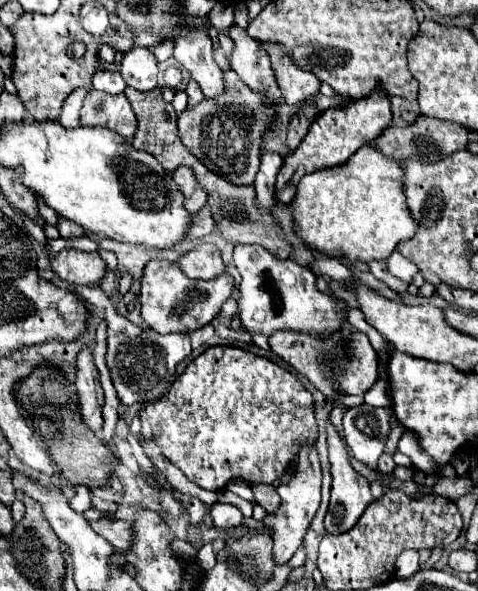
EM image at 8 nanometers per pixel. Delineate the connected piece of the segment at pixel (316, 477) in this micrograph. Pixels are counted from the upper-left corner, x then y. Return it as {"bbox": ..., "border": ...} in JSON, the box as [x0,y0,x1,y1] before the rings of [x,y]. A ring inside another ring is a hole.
{"bbox":[263,444,321,566],"border":[[[309,444],[301,446],[299,456],[297,456],[297,472],[289,484],[277,488],[277,494],[281,496],[281,506],[277,508],[277,512],[267,515],[263,524],[273,530],[273,534],[271,534],[273,560],[277,566],[283,566],[293,558],[295,550],[303,544],[303,538],[305,538],[305,534],[311,526],[311,520],[319,508],[319,502],[321,502],[321,466],[319,466],[315,446],[309,446]]]}

